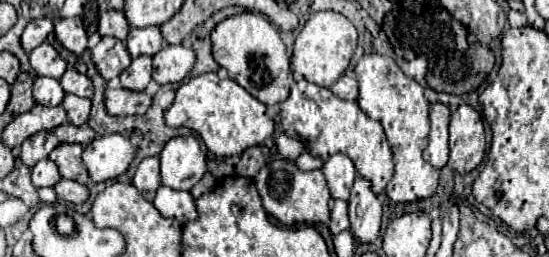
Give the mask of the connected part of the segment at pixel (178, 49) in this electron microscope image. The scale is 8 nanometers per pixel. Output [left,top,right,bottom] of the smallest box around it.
[152,45,196,85]

